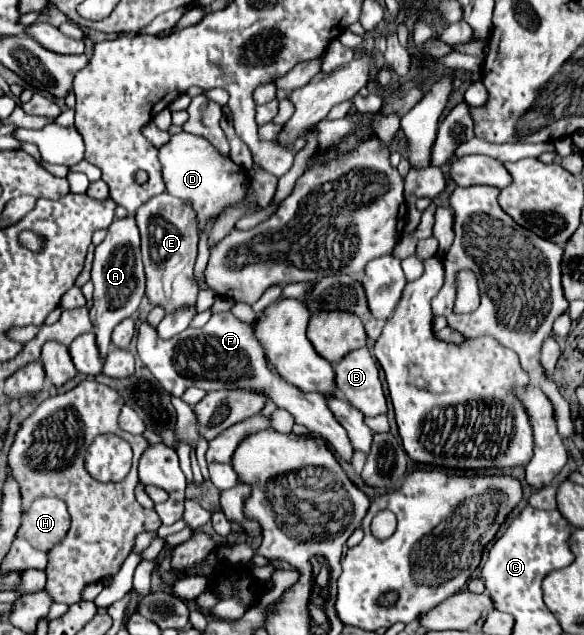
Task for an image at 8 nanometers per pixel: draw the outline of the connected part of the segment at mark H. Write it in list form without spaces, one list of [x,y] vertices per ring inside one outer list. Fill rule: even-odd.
[[[38,497],[22,515],[16,537],[26,539],[34,549],[48,553],[70,531],[70,515],[60,499]]]

